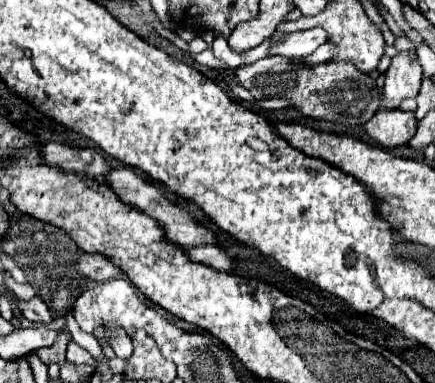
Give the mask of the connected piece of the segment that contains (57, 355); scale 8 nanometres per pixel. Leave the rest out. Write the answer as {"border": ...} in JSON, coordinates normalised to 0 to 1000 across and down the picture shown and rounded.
{"border":[[[143,859],[133,880],[138,880],[138,885],[129,885],[120,906],[87,911],[87,916],[83,916],[87,932],[92,932],[106,953],[115,953],[115,948],[143,953],[143,948],[152,943],[152,906],[156,906],[156,896],[161,896],[161,869],[156,869],[152,859]]]}

